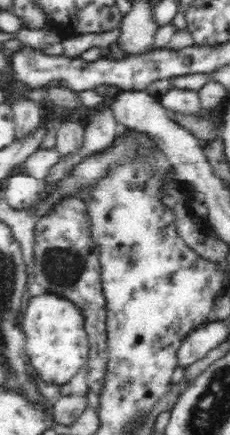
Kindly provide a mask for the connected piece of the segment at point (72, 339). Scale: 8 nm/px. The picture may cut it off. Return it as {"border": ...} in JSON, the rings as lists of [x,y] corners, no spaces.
{"border":[[[46,292],[31,297],[22,327],[26,332],[26,352],[44,382],[57,385],[70,383],[71,378],[79,374],[80,368],[87,365],[91,347],[85,319],[80,308],[66,297]]]}

